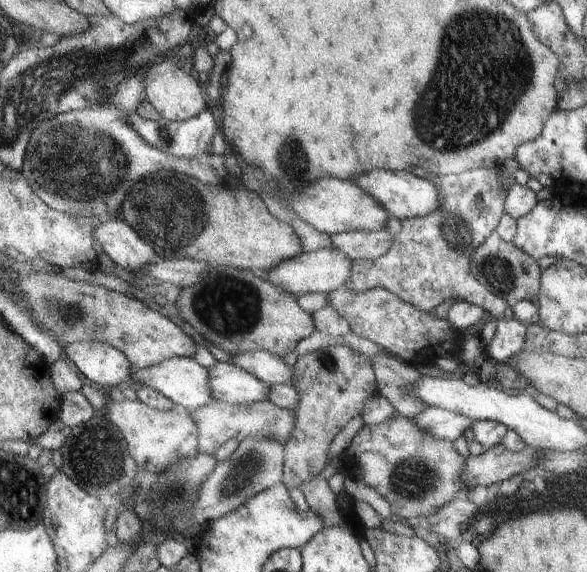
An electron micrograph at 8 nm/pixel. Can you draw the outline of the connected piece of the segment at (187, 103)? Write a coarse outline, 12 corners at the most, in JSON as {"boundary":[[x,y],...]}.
{"boundary":[[175,55],[145,73],[147,101],[163,119],[187,121],[207,107],[195,71]]}

